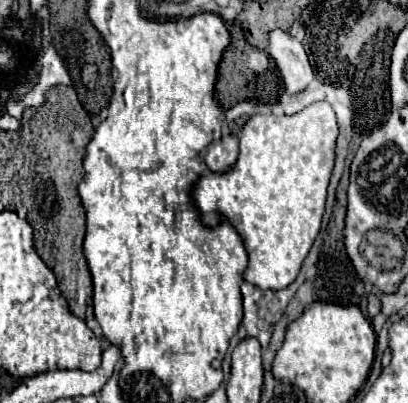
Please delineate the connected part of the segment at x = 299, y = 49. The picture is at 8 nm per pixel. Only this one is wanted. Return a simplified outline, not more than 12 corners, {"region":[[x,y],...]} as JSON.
{"region":[[285,30],[269,32],[289,94],[313,80],[303,44]]}

